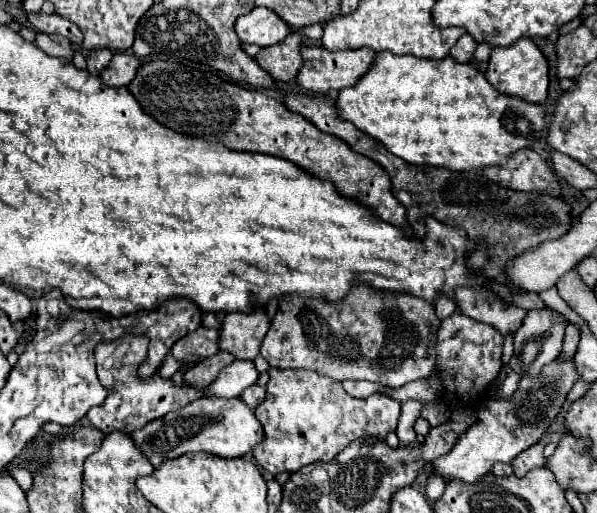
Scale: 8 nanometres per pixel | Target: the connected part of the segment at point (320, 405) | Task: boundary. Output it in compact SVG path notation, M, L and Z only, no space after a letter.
M270 368L268 376L266 390L262 386L248 386L240 394L240 400L250 408L256 408L264 400L254 410L264 428L264 440L252 448L252 454L272 476L278 472L296 472L308 464L332 462L348 444L362 438L384 440L388 432L396 430L400 402L384 394L372 394L362 400L352 398L344 392L340 382L318 376L312 370Z

